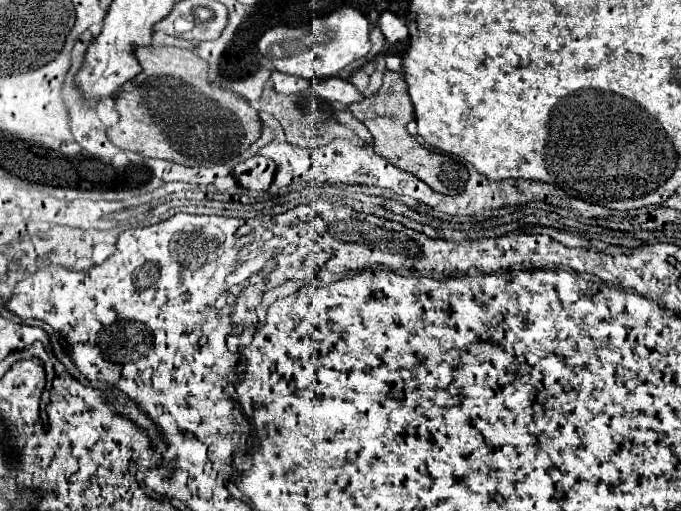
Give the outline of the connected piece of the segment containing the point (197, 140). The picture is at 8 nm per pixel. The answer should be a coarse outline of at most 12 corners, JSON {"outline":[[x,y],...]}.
{"outline":[[138,46],[110,142],[184,166],[248,150],[262,120],[190,50]]}

